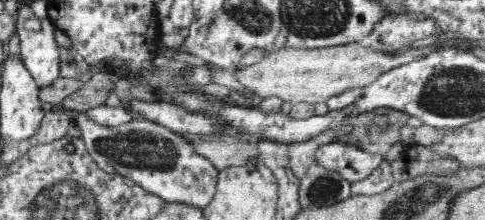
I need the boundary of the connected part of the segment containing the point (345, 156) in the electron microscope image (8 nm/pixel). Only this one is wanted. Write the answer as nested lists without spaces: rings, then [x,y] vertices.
[[[339,141],[322,144],[315,151],[315,158],[323,168],[339,174],[352,184],[365,180],[371,172],[380,168],[383,161],[379,153],[369,153],[357,145],[347,145]]]

